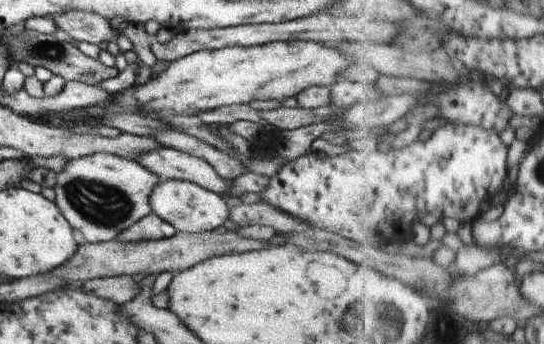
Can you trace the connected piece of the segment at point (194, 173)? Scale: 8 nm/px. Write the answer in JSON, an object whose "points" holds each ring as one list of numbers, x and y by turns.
{"points":[[168,147,144,152,132,159,161,179,188,181,219,195,232,188,232,179,220,178,214,168,202,158]]}

